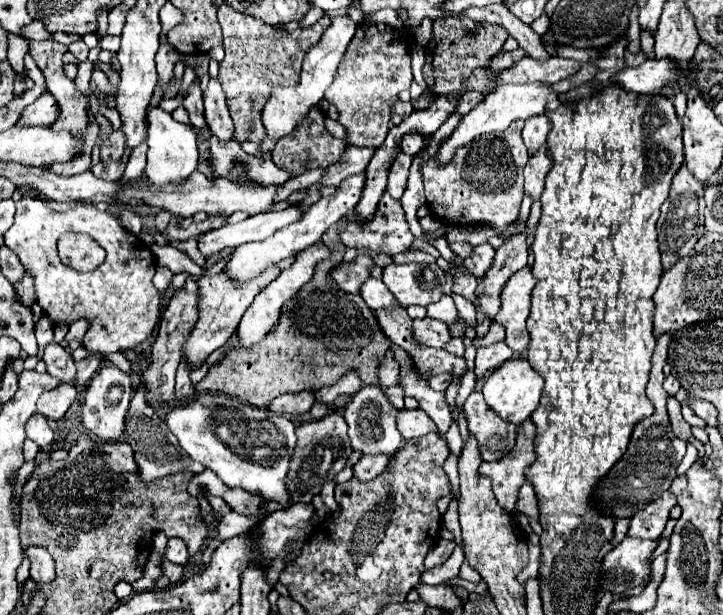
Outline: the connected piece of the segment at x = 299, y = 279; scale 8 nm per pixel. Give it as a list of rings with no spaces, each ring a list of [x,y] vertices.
[[[318,241],[316,245],[312,245],[312,247],[308,247],[308,249],[300,251],[300,253],[296,253],[296,261],[292,263],[292,267],[280,271],[280,277],[276,277],[274,281],[270,281],[270,285],[266,285],[266,287],[256,295],[256,299],[252,301],[252,305],[246,309],[242,321],[240,321],[238,329],[236,329],[238,345],[244,347],[244,349],[250,349],[252,345],[258,345],[260,341],[264,341],[264,337],[266,337],[268,333],[272,333],[272,329],[276,327],[276,321],[280,321],[282,305],[284,305],[286,301],[290,301],[290,299],[300,291],[300,287],[306,285],[306,283],[312,279],[316,265],[318,265],[320,261],[328,259],[330,255],[332,255],[332,253],[330,253],[330,249],[326,247],[324,241]]]

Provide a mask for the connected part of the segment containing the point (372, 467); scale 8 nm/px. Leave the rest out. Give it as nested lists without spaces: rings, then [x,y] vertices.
[[[364,455],[356,465],[354,465],[354,477],[360,481],[372,481],[374,477],[378,477],[388,463],[392,461],[394,455]]]

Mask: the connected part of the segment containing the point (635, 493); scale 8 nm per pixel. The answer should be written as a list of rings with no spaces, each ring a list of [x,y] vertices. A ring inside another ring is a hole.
[[[660,335],[656,341],[654,355],[652,355],[652,371],[650,371],[650,379],[646,385],[646,397],[654,405],[654,413],[650,417],[646,417],[644,421],[636,423],[624,457],[598,481],[598,485],[594,489],[594,497],[592,497],[594,505],[606,517],[610,517],[614,521],[630,519],[636,511],[644,509],[644,505],[648,505],[648,501],[656,501],[656,497],[660,497],[664,491],[668,491],[668,487],[676,475],[676,467],[680,465],[680,461],[686,453],[686,441],[678,439],[670,429],[668,413],[666,413],[668,393],[662,389],[662,383],[664,383],[662,367],[668,357],[668,343],[670,343],[670,335]]]

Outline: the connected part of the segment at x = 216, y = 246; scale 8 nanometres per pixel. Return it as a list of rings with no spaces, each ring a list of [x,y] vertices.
[[[298,205],[286,207],[282,211],[266,211],[260,215],[252,215],[240,223],[224,225],[220,229],[214,229],[212,233],[206,233],[198,239],[198,247],[204,253],[204,257],[210,257],[224,247],[238,247],[242,243],[250,241],[264,241],[272,237],[282,227],[288,227],[290,223],[296,223],[304,211]]]

